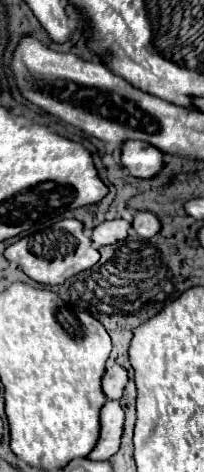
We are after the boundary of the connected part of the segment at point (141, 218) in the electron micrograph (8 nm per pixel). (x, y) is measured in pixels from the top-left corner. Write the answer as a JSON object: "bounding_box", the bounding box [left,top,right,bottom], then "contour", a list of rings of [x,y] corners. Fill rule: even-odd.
{"bounding_box":[133,211,161,239],"contour":[[[137,211],[135,217],[133,217],[133,229],[137,231],[139,237],[149,239],[149,237],[159,233],[161,223],[159,223],[159,219],[151,211]]]}

